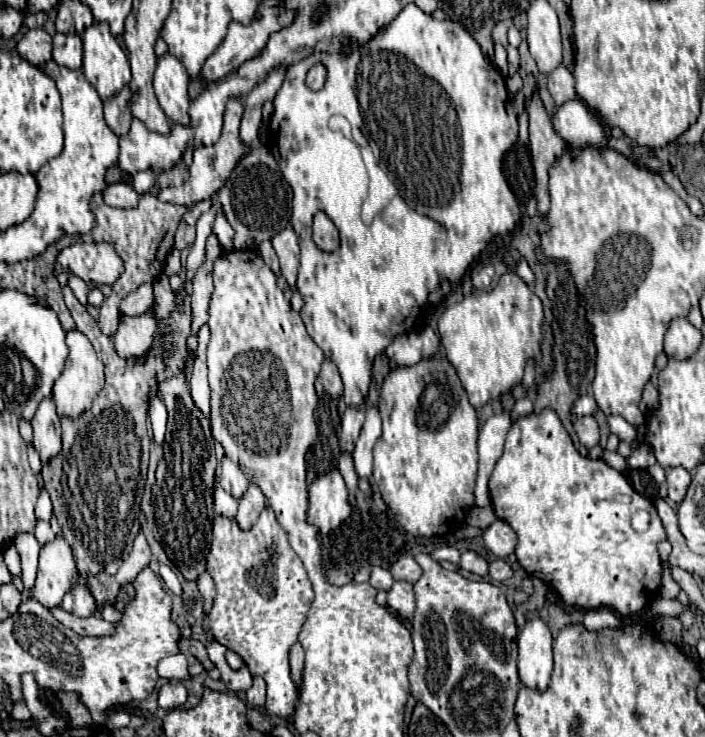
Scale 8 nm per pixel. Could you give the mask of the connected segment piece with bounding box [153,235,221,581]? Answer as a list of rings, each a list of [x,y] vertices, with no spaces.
[[[215,235],[207,237],[207,249],[205,249],[205,263],[197,269],[193,277],[193,295],[191,295],[191,333],[187,339],[187,359],[183,363],[181,373],[173,375],[171,379],[165,379],[159,385],[159,397],[163,399],[169,421],[167,421],[167,435],[163,443],[165,451],[165,463],[157,469],[157,483],[153,487],[153,505],[155,505],[155,523],[157,523],[157,535],[155,539],[161,543],[163,551],[167,553],[169,561],[183,573],[187,581],[197,581],[201,573],[207,569],[207,553],[211,549],[211,525],[213,525],[213,483],[215,483],[215,471],[217,471],[217,459],[215,459],[215,447],[211,437],[209,421],[203,417],[203,413],[197,409],[197,405],[191,399],[189,391],[189,375],[191,365],[197,357],[197,333],[199,329],[209,321],[209,301],[213,293],[213,261],[219,257],[221,247]]]

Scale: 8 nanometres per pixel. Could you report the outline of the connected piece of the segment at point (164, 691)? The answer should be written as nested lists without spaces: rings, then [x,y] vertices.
[[[167,681],[161,689],[159,689],[159,705],[165,711],[177,709],[187,701],[189,691],[185,689],[185,685],[181,681]]]

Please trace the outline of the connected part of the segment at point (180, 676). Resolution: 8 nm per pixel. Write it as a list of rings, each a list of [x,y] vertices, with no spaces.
[[[177,653],[161,659],[157,665],[157,673],[167,680],[184,680],[190,676],[187,668],[187,657],[183,653]]]

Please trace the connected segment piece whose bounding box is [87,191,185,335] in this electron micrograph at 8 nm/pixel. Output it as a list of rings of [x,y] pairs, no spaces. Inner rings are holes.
[[[153,191],[147,193],[147,197],[141,197],[139,205],[135,209],[111,209],[105,205],[101,193],[93,196],[92,211],[95,215],[96,226],[89,232],[89,241],[113,241],[117,253],[125,261],[125,273],[119,277],[111,287],[111,295],[105,299],[99,311],[98,326],[105,335],[113,335],[120,321],[119,305],[127,293],[135,291],[141,283],[153,283],[155,277],[161,273],[165,255],[173,247],[173,237],[177,231],[177,225],[181,217],[185,215],[185,207],[173,205],[173,203],[161,203]],[[163,231],[163,237],[161,237]],[[167,235],[167,249],[163,251],[163,239]]]

